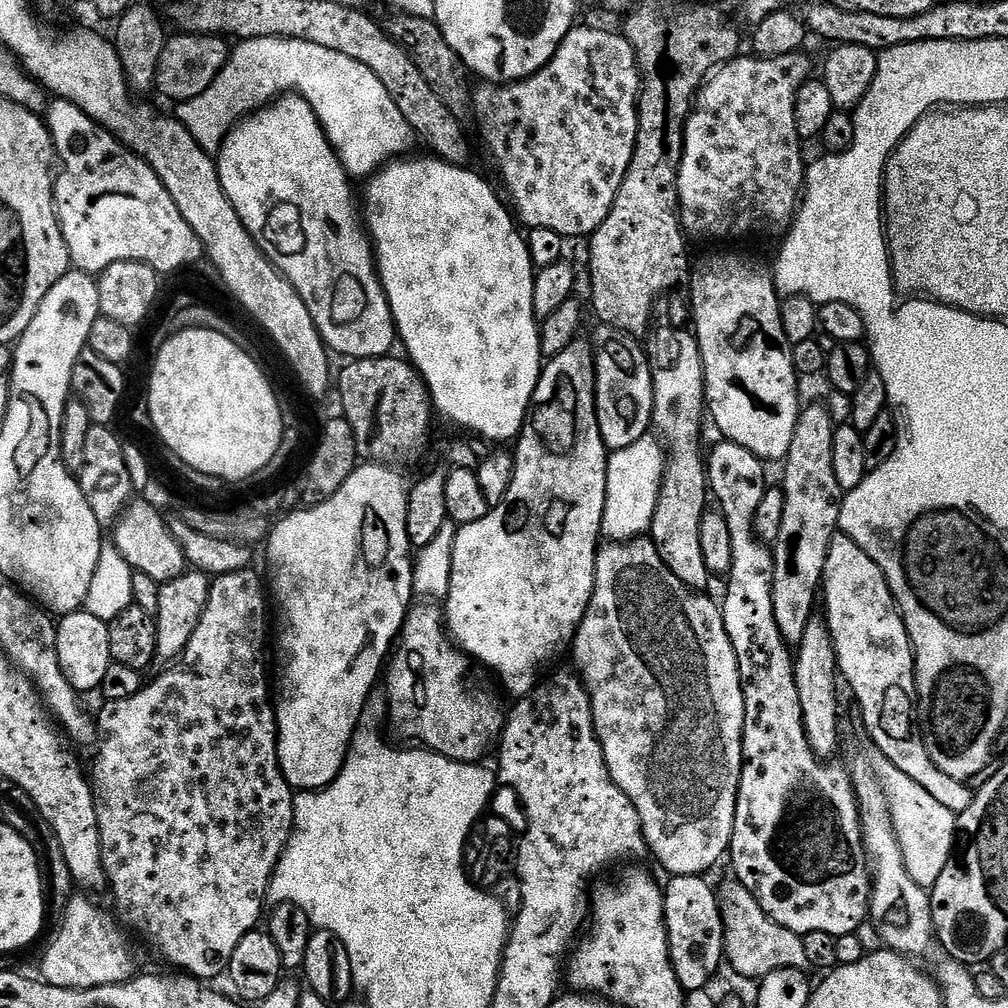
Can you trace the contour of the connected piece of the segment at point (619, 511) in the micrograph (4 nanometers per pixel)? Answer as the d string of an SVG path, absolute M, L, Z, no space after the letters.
M644 440L626 450L612 452L608 458L608 501L604 511L603 535L612 542L623 542L643 537L653 523L656 506L660 502L660 456L651 452Z

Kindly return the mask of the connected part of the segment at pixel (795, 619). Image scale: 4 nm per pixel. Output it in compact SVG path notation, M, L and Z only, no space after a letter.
M823 403L812 404L803 409L800 414L800 425L796 428L796 437L792 443L786 460L788 469L784 472L783 491L786 493L786 505L782 521L783 535L788 535L792 543L792 553L788 556L788 565L779 573L774 584L772 601L776 607L776 620L780 624L780 630L785 637L803 637L810 621L813 619L812 607L816 604L816 591L821 591L826 580L828 566L828 551L832 548L832 542L838 535L836 527L842 524L840 509L842 507L842 491L838 477L834 472L835 432L838 425L828 413Z

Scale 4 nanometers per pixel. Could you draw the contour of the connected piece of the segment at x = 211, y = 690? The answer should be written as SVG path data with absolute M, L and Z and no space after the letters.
M252 570L242 572L225 572L217 575L211 581L208 589L208 604L204 607L202 618L198 622L198 626L194 630L194 634L188 643L188 650L182 657L182 663L173 672L168 672L165 676L160 676L156 681L149 683L141 692L134 694L134 698L122 698L121 700L107 701L100 712L100 736L104 741L100 744L100 753L96 756L96 780L94 776L94 792L98 797L99 807L96 809L98 818L100 819L100 861L104 863L104 874L107 883L112 883L112 896L116 899L116 908L120 911L120 920L128 928L137 928L170 963L173 969L179 970L181 973L187 974L201 982L212 982L215 976L220 976L229 971L232 967L232 959L238 950L238 946L246 938L248 932L253 931L257 927L256 924L260 920L260 915L266 909L266 901L268 899L268 888L272 884L272 875L276 872L276 867L280 864L280 855L284 853L284 847L288 844L288 839L292 836L292 829L296 826L294 818L294 802L296 801L294 789L288 783L288 779L284 776L284 771L280 768L280 737L276 727L276 710L274 707L274 699L268 693L268 660L264 657L264 651L268 648L268 596L264 593L264 584L258 577L252 573Z

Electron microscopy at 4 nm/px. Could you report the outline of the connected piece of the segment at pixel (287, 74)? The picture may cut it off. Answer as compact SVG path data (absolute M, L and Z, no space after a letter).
M254 38L239 41L235 46L209 88L198 98L175 105L175 119L190 130L209 154L219 153L224 139L245 116L268 107L281 94L301 94L312 101L349 177L371 177L385 162L399 157L403 153L400 151L414 140L408 119L400 113L396 100L370 66L362 66L362 62L354 62L354 58L338 54L338 50L326 50L326 46L305 40Z

